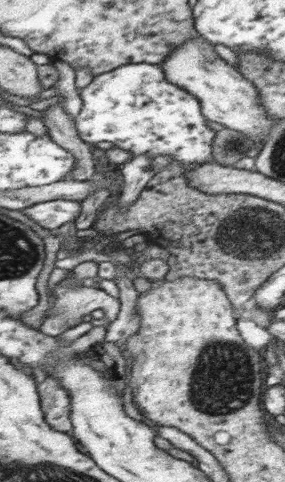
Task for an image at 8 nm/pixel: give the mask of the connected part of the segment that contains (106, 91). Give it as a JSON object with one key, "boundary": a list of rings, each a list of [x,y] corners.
{"boundary":[[[132,61],[129,65],[96,75],[83,88],[80,96],[83,107],[77,114],[75,124],[79,138],[90,146],[99,141],[109,141],[114,147],[131,152],[131,158],[145,156],[155,159],[166,155],[172,157],[172,162],[183,167],[205,165],[213,161],[215,131],[207,126],[208,119],[203,113],[199,98],[169,82],[159,64]]]}

